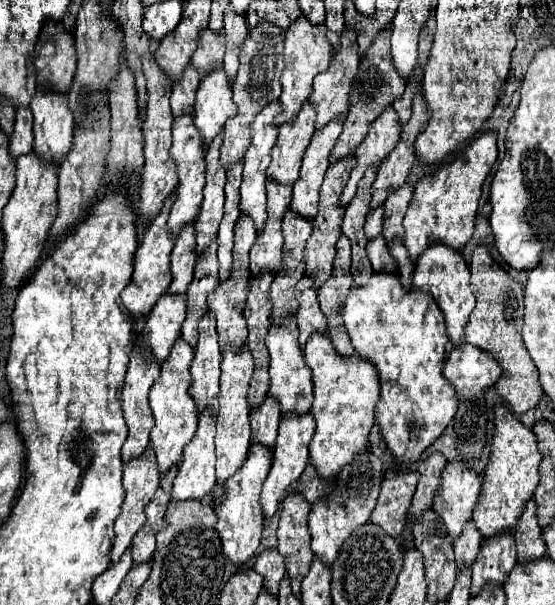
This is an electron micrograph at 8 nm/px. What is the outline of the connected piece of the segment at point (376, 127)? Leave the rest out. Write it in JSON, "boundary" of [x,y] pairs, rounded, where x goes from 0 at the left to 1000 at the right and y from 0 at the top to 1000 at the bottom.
{"boundary":[[[695,179],[667,205],[667,218],[663,218],[659,231],[652,231],[652,238],[641,248],[641,274],[631,284],[627,304],[613,321],[613,340],[627,340],[627,334],[641,321],[641,304],[656,291],[656,284],[667,274],[685,274],[688,264],[699,258],[699,251],[706,251],[706,245],[714,245],[717,231],[721,231],[717,192],[714,192],[710,179]]]}

